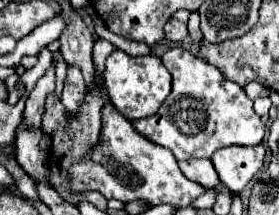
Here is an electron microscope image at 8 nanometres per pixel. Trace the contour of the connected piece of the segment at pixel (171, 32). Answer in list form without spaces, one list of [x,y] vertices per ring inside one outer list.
[[[170,18],[164,26],[164,32],[166,32],[166,38],[168,40],[174,40],[174,42],[180,42],[188,36],[188,30],[186,30],[186,24],[178,22],[176,18]]]

